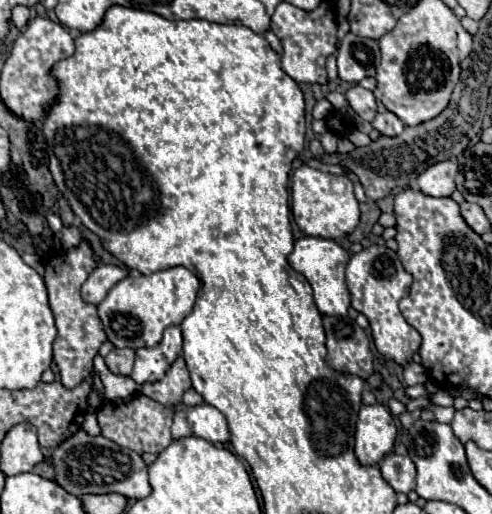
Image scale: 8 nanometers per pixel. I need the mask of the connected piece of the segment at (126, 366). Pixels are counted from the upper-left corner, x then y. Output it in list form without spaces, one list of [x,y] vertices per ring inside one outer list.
[[[113,349],[105,357],[105,363],[117,375],[131,375],[133,359],[135,359],[135,351],[133,349]]]

